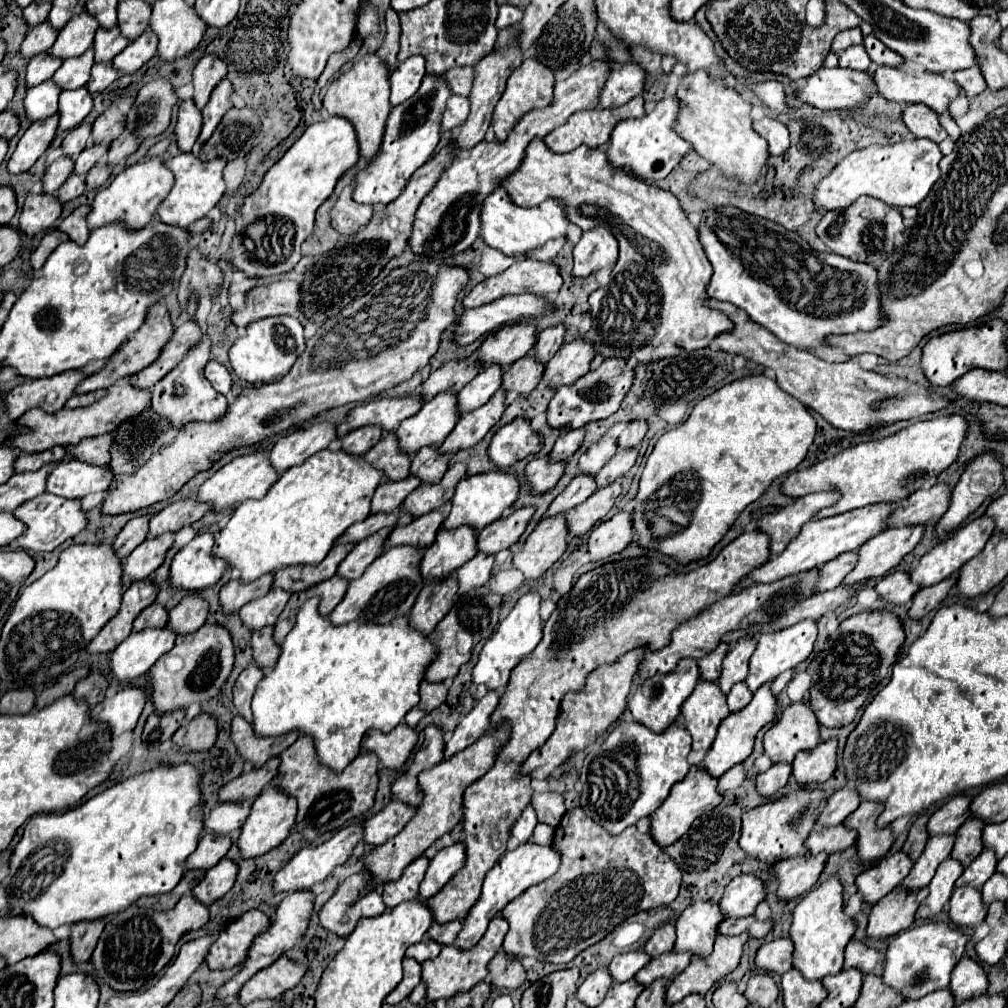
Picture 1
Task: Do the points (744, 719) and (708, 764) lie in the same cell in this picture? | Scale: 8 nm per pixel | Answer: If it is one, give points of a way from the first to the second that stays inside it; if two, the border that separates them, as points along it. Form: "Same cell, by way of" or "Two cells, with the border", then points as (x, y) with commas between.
Same cell, by way of (731, 746)

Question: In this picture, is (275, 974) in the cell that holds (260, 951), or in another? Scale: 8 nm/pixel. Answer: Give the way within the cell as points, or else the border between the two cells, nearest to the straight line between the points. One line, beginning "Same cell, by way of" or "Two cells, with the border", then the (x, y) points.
Two cells, with the border (237, 997), (240, 989), (259, 970), (271, 966), (275, 960), (285, 955)

